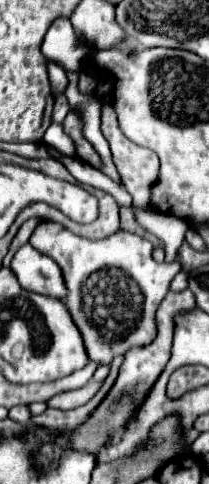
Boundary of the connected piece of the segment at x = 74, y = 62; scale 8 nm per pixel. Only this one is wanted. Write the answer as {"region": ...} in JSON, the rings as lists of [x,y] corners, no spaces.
{"region":[[[56,20],[46,32],[42,54],[46,60],[60,64],[66,72],[78,72],[88,56],[90,48],[80,42],[80,36],[72,28],[70,20]]]}

